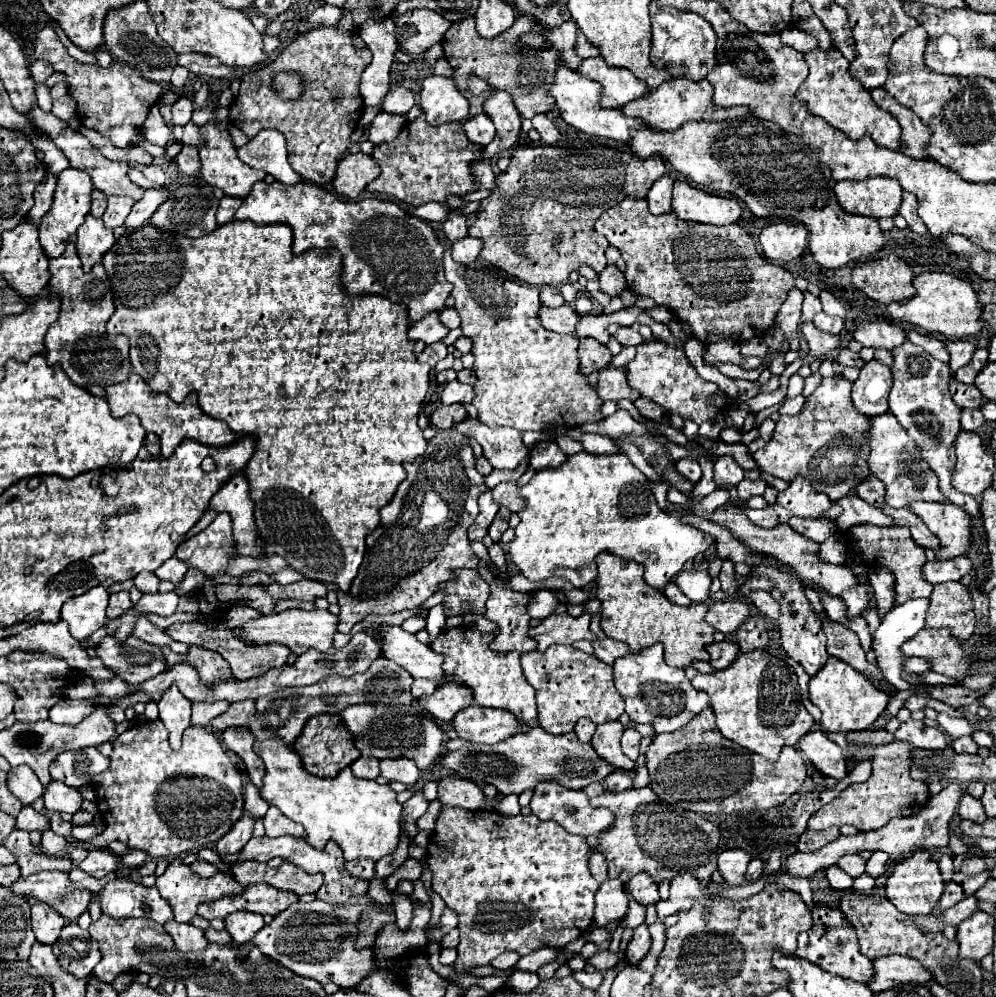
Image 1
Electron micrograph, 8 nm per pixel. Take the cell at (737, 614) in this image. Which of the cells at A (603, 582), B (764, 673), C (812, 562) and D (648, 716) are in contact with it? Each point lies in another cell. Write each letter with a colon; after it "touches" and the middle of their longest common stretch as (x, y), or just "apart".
A: touches (707, 621)
B: apart
C: apart
D: apart

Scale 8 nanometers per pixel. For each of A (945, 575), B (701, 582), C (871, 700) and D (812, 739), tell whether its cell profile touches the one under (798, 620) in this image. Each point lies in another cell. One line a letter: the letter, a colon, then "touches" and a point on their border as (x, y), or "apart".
A: apart
B: apart
C: touches (821, 667)
D: apart

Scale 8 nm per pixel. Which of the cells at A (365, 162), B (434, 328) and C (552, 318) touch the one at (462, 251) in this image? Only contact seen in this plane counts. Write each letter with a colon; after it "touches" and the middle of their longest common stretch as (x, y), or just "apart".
A: apart
B: apart
C: apart

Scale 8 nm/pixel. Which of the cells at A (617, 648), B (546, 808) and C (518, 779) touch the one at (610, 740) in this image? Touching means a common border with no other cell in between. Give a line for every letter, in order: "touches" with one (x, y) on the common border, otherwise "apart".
A: apart
B: apart
C: touches (602, 757)

